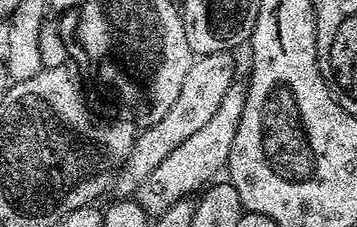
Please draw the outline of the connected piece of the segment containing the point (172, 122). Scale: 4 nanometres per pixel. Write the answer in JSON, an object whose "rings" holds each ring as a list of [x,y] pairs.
{"rings":[[[218,51],[212,55],[198,56],[189,65],[189,73],[185,73],[185,81],[181,81],[181,93],[177,93],[173,105],[169,105],[169,113],[161,117],[161,121],[144,126],[144,131],[140,130],[135,138],[135,144],[131,150],[131,156],[127,158],[126,163],[119,168],[110,188],[110,194],[115,199],[129,199],[138,192],[139,186],[181,145],[181,141],[189,141],[197,129],[202,129],[217,113],[221,105],[221,97],[232,85],[236,78],[235,71],[231,68],[232,56],[225,51]]]}

